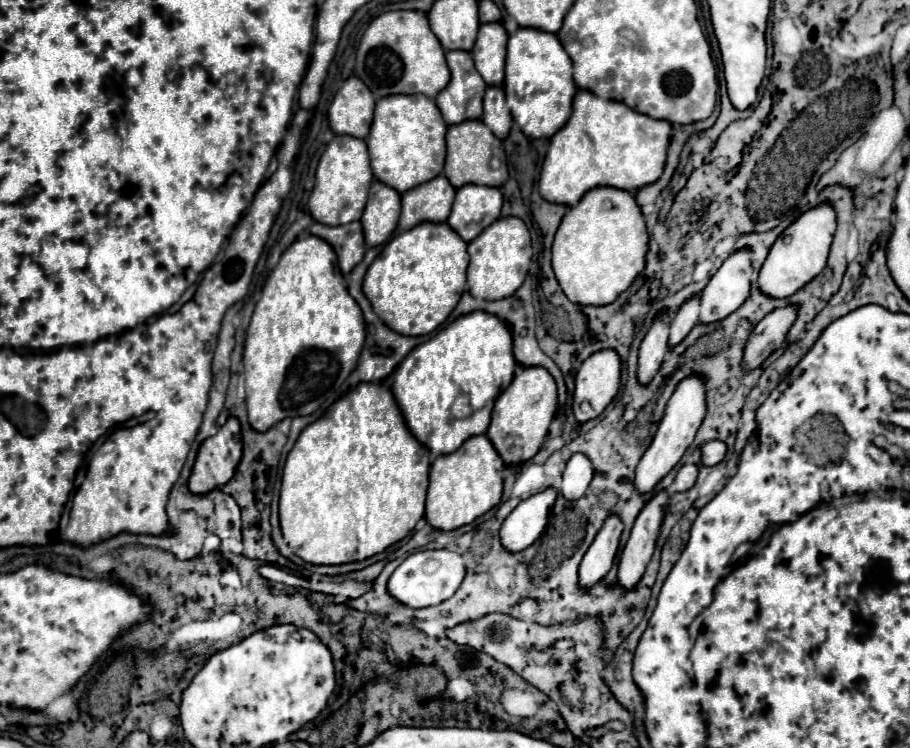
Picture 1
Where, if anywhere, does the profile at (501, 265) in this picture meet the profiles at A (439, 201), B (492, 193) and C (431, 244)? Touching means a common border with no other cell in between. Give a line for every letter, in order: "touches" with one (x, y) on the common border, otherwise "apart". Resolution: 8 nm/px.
A: apart
B: touches (484, 228)
C: touches (467, 267)

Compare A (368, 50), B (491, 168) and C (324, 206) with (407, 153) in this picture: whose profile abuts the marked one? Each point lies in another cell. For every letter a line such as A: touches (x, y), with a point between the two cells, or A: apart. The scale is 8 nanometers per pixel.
A: touches (406, 93)
B: touches (445, 148)
C: touches (369, 159)

